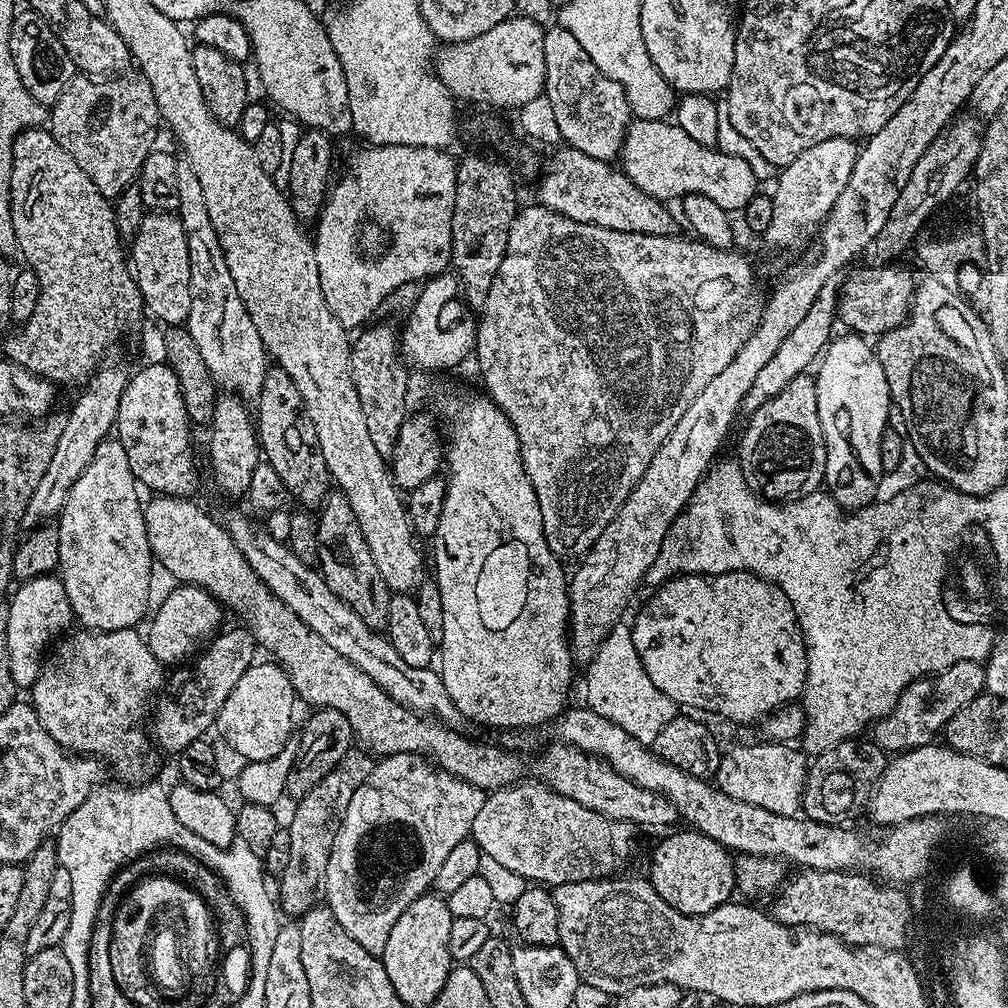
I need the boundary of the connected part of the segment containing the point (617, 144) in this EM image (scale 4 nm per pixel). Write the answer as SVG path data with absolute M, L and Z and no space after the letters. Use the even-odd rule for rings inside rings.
M552 24L552 27L548 26L544 31L543 50L547 76L544 83L545 96L552 104L560 137L569 147L589 154L592 158L612 162L623 153L625 136L633 119L629 100L624 87L599 70L588 54L587 45L573 32L575 31L571 27L559 24Z

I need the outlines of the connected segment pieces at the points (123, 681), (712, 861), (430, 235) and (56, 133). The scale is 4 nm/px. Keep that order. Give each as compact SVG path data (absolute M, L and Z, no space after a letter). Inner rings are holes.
M123 628L113 632L79 631L65 635L47 653L40 665L38 678L30 689L32 709L38 714L42 726L46 726L50 738L54 738L54 742L61 744L69 753L100 758L105 752L116 763L116 772L124 779L121 781L147 781L151 777L148 775L156 768L156 756L152 753L154 744L149 733L147 736L142 729L136 727L143 722L147 712L149 715L154 697L166 683L165 665L154 658L147 639L141 633L139 636L136 628Z
M684 830L688 832L672 832L652 852L652 865L646 872L654 890L674 910L687 916L705 916L718 906L729 903L733 899L732 892L736 887L736 865L729 849L714 842L704 832Z
M378 144L365 149L365 152L357 154L352 169L337 184L335 181L331 185L328 198L324 201L324 210L314 224L322 294L334 318L338 318L341 326L349 330L367 325L391 292L396 292L407 284L416 286L440 273L447 273L452 258L452 215L457 165L457 161L452 160L453 153L442 148L402 144ZM367 216L377 220L392 235L392 245L377 260L367 260L356 249L356 235L360 232L360 223Z
M139 74L115 78L73 75L50 108L52 136L86 170L86 178L109 198L119 197L139 177L142 162L153 151L156 135L162 132L158 102L150 82ZM133 75L133 76L132 76Z

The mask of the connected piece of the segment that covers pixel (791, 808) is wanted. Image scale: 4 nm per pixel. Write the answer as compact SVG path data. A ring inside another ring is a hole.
M759 743L744 744L741 748L730 749L729 752L727 749L721 755L720 765L714 777L716 787L722 790L722 794L730 794L730 798L738 798L738 802L750 802L750 806L762 806L762 810L770 810L774 814L797 815L802 808L804 782L808 778L810 767L809 761L804 761L805 753L791 743Z

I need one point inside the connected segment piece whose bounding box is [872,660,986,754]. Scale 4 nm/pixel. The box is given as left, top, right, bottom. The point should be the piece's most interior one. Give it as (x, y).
(925, 707)

